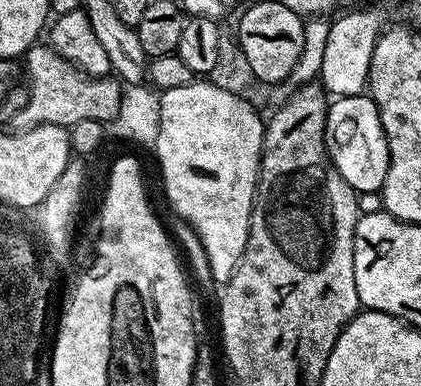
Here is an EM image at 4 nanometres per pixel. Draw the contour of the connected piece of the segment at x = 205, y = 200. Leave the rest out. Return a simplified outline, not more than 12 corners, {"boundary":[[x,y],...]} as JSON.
{"boundary":[[210,79],[160,94],[169,205],[218,283],[247,247],[266,122]]}

